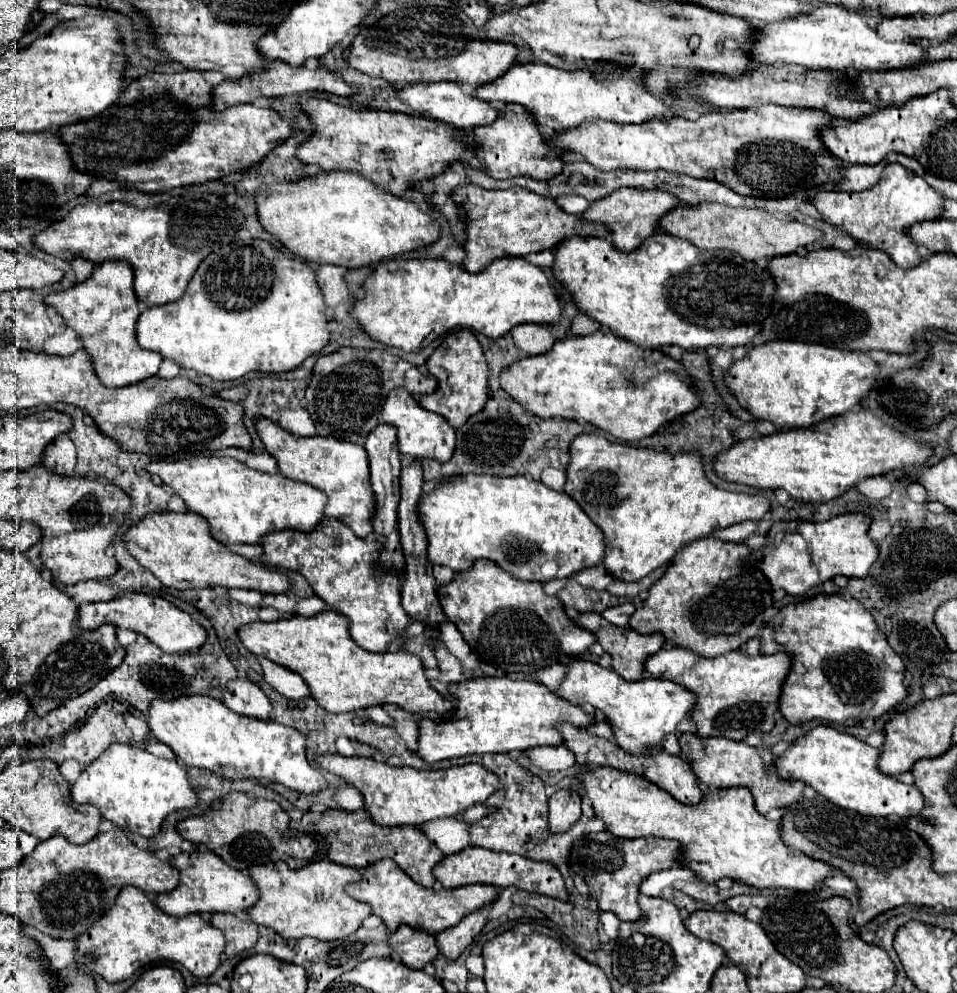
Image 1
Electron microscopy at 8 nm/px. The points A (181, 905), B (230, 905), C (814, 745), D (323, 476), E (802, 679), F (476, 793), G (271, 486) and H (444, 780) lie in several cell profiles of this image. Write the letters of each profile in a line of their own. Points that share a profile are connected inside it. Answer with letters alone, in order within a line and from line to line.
A B
C
D
E
F H
G

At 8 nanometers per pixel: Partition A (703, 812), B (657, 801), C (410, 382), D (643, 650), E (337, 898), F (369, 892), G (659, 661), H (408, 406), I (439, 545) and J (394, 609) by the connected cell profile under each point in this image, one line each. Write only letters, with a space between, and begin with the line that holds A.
A B
C
D
E
F
G
H
I
J

